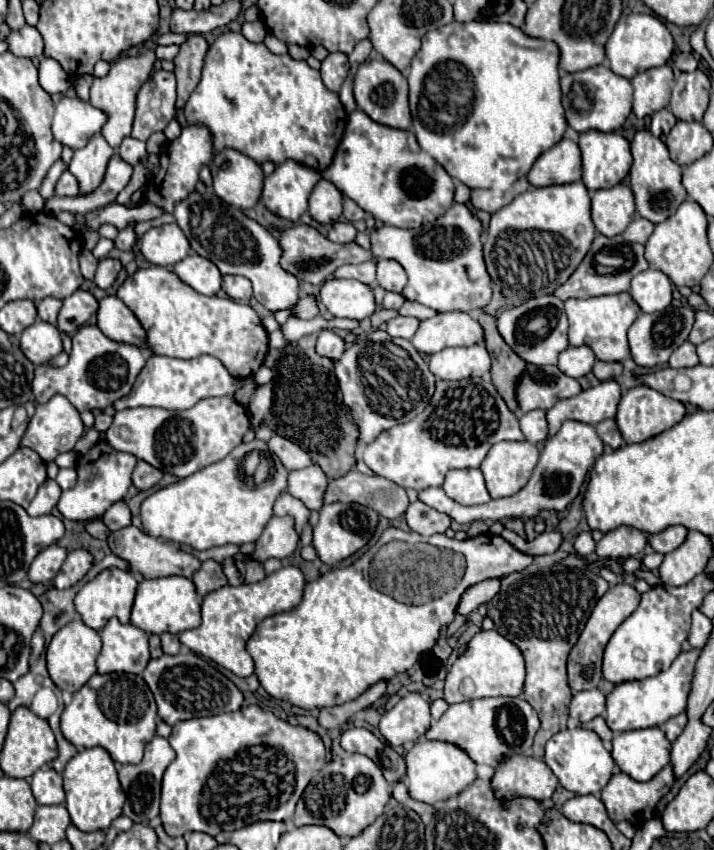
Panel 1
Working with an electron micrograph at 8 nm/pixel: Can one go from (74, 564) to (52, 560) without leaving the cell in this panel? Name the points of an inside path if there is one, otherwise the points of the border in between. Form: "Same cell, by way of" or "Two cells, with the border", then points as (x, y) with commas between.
Two cells, with the border (49, 585), (50, 582), (53, 580), (53, 577), (56, 577), (57, 573), (60, 572), (61, 567), (63, 566), (65, 559), (67, 558), (68, 552)

